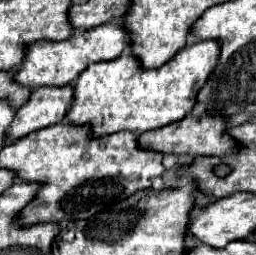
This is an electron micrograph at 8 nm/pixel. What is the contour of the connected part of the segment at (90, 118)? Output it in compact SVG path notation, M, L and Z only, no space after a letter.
M198 41L194 45L182 47L182 51L178 51L168 63L150 71L138 69L138 61L134 59L134 55L122 55L112 61L94 63L86 67L86 71L82 71L82 75L78 75L78 79L72 83L72 107L68 109L66 119L68 123L74 123L74 125L88 125L92 137L112 135L116 131L132 131L140 135L142 131L164 127L166 123L184 119L190 113L190 109L194 107L196 93L210 77L212 69L216 67L216 61L218 61L218 43Z

